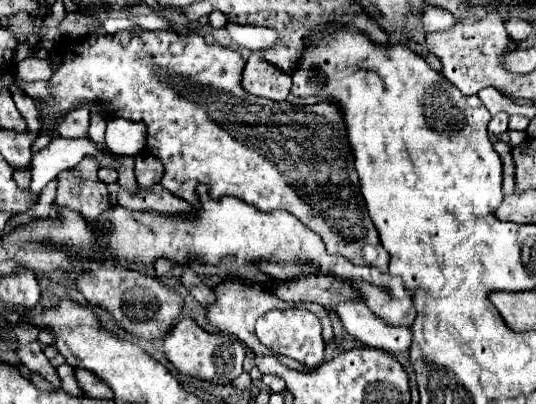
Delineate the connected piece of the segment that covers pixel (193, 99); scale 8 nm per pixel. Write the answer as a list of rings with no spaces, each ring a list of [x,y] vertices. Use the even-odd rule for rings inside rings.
[[[127,28],[127,30],[121,30],[121,32],[115,32],[115,34],[107,34],[107,32],[103,32],[103,30],[101,30],[101,32],[93,32],[93,34],[91,34],[91,36],[89,36],[89,38],[85,38],[85,40],[83,40],[83,42],[79,42],[79,44],[83,44],[83,48],[69,48],[69,50],[66,50],[66,49],[65,49],[65,50],[64,50],[64,49],[63,49],[63,51],[66,51],[66,52],[64,52],[64,60],[63,60],[63,62],[61,62],[61,66],[59,66],[59,68],[57,68],[57,72],[55,72],[55,74],[53,74],[53,76],[51,76],[51,80],[49,80],[49,82],[37,82],[37,84],[27,84],[27,86],[25,86],[25,94],[29,94],[29,96],[31,96],[31,98],[43,98],[43,100],[45,100],[45,102],[47,102],[47,106],[49,106],[49,116],[51,116],[51,118],[53,118],[53,120],[55,120],[55,118],[57,118],[57,116],[61,116],[61,114],[65,114],[65,112],[69,112],[69,110],[75,110],[75,108],[79,108],[79,106],[81,106],[81,104],[87,104],[87,102],[91,102],[91,100],[97,100],[97,102],[99,102],[99,100],[101,100],[101,102],[105,102],[105,104],[107,104],[107,106],[109,106],[109,110],[111,110],[111,112],[113,112],[113,116],[123,116],[123,118],[127,118],[127,120],[139,120],[139,122],[143,122],[143,124],[145,124],[145,126],[147,126],[147,152],[149,152],[149,154],[153,154],[153,156],[157,156],[157,158],[161,158],[161,162],[163,162],[163,168],[165,168],[165,174],[163,174],[163,178],[161,178],[161,184],[163,184],[163,186],[165,186],[165,188],[169,188],[169,190],[171,190],[171,192],[173,192],[173,194],[175,194],[175,196],[179,196],[179,198],[183,198],[183,200],[187,200],[187,202],[189,202],[189,204],[195,204],[195,202],[197,202],[197,198],[195,198],[195,186],[197,186],[197,184],[199,184],[199,182],[205,182],[205,184],[211,184],[211,194],[213,194],[213,196],[217,196],[217,198],[221,198],[221,196],[233,196],[233,198],[239,198],[239,200],[243,200],[243,202],[247,202],[247,204],[253,204],[253,206],[255,206],[255,208],[257,208],[257,210],[277,210],[277,208],[279,208],[279,210],[287,210],[287,212],[291,212],[291,214],[293,214],[293,216],[295,216],[295,218],[299,218],[299,220],[301,220],[301,222],[303,222],[303,224],[305,224],[305,226],[307,226],[307,228],[309,228],[309,230],[313,230],[313,232],[315,232],[315,234],[319,234],[319,236],[321,236],[321,238],[323,238],[323,242],[325,242],[325,246],[327,246],[327,252],[329,252],[329,254],[339,254],[339,256],[353,256],[353,258],[351,258],[351,260],[349,260],[349,262],[353,262],[353,264],[361,264],[361,266],[375,266],[375,268],[379,268],[379,270],[383,270],[383,272],[385,272],[385,270],[387,270],[387,264],[389,264],[389,256],[387,256],[387,250],[385,250],[385,248],[383,248],[383,246],[381,246],[381,242],[379,242],[379,234],[377,234],[377,228],[375,228],[375,226],[373,226],[373,222],[371,222],[371,218],[369,218],[369,212],[367,212],[367,208],[365,208],[365,200],[363,200],[363,196],[361,196],[361,180],[359,180],[359,174],[357,174],[357,170],[355,170],[355,164],[353,164],[353,160],[355,160],[355,158],[353,158],[353,150],[351,150],[351,144],[349,144],[349,138],[347,138],[347,126],[345,126],[345,120],[343,120],[343,112],[341,112],[341,108],[339,108],[339,106],[337,106],[337,104],[333,104],[333,102],[319,102],[319,104],[313,104],[313,106],[305,106],[305,108],[303,108],[303,110],[297,110],[297,108],[295,108],[295,106],[293,106],[293,104],[289,104],[289,102],[279,102],[279,104],[275,104],[275,102],[271,102],[271,100],[261,100],[261,98],[257,98],[257,96],[251,96],[251,94],[249,94],[249,92],[243,92],[243,90],[241,90],[241,96],[239,96],[239,98],[231,98],[231,100],[229,100],[229,102],[223,102],[223,88],[243,88],[243,86],[241,86],[241,76],[243,76],[243,66],[245,66],[245,58],[243,58],[243,56],[241,56],[241,54],[239,54],[239,52],[233,52],[233,50],[229,50],[229,48],[225,48],[225,46],[219,46],[219,44],[207,44],[207,42],[205,42],[205,40],[203,40],[203,36],[199,36],[199,34],[191,34],[191,36],[187,36],[187,38],[181,38],[181,36],[179,36],[179,34],[177,34],[177,32],[171,32],[171,30],[159,30],[159,32],[149,32],[149,30],[139,30],[139,28]],[[259,120],[277,120],[277,126],[275,126],[275,124],[265,124],[265,126],[267,126],[267,128],[265,128],[265,126],[263,126],[263,124],[259,124]],[[269,126],[275,126],[275,128],[277,128],[277,130],[279,130],[279,138],[277,138],[277,140],[273,140],[273,138],[269,138],[269,130],[271,130],[271,128],[269,128]]]

